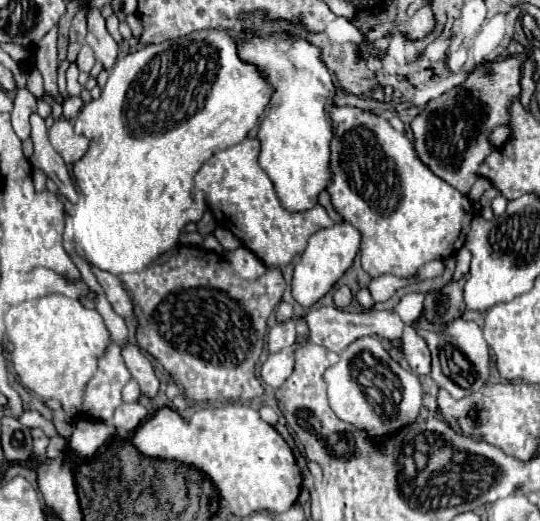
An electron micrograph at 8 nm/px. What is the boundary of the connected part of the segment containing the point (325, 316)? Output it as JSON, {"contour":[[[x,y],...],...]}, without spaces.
{"contour":[[[324,305],[318,309],[312,309],[306,313],[306,325],[308,325],[308,341],[322,345],[334,353],[340,353],[344,347],[348,347],[352,341],[366,337],[366,335],[380,335],[384,339],[396,339],[398,327],[404,327],[402,319],[394,311],[364,311],[364,313],[348,313],[334,305]]]}

